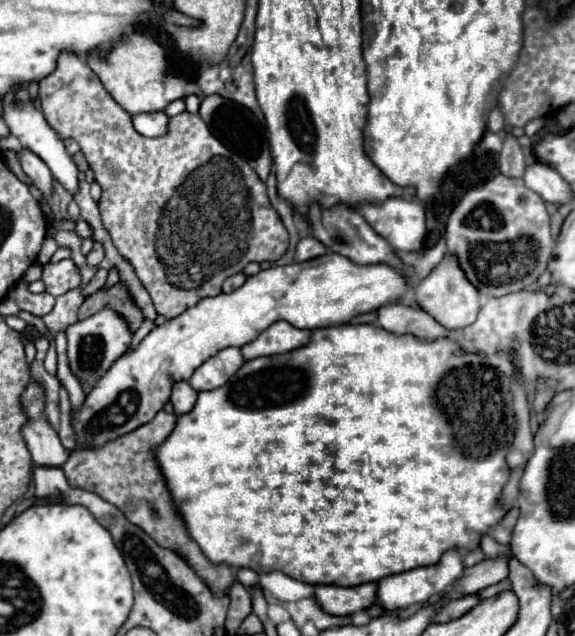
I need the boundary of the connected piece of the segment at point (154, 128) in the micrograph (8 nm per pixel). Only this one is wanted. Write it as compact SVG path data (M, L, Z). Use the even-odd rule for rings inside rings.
M145 113L145 115L133 115L133 127L147 137L161 137L167 133L169 125L167 113Z

